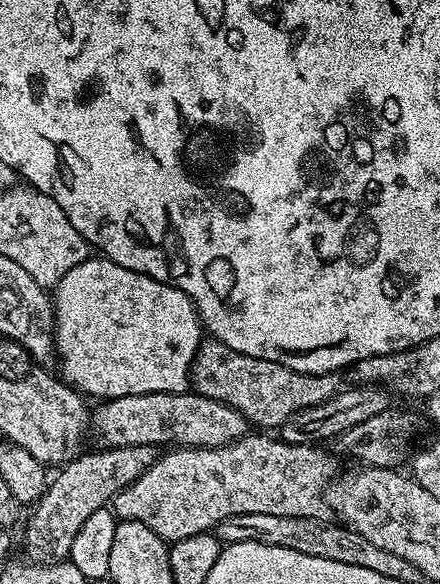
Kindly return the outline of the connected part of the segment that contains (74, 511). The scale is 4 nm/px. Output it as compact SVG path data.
M130 445L113 449L100 448L100 453L80 452L78 457L66 462L59 473L50 478L49 484L34 506L35 514L27 525L27 549L32 558L46 559L48 562L62 561L69 558L73 539L76 538L81 525L93 511L106 506L129 483L154 463L157 456L156 446Z

